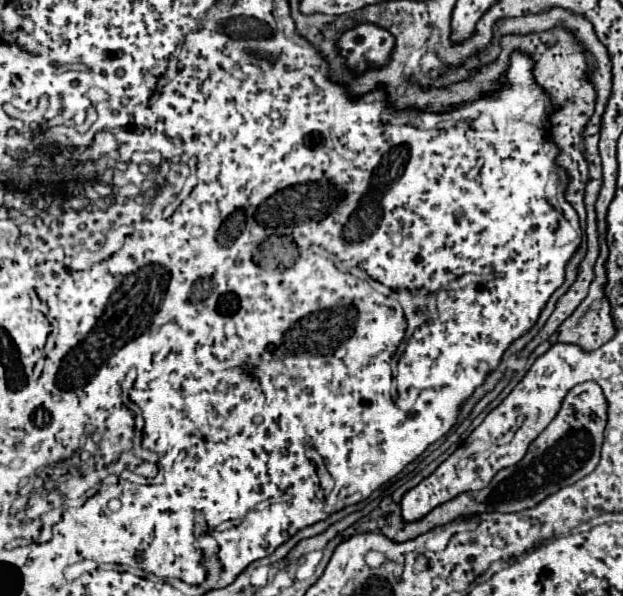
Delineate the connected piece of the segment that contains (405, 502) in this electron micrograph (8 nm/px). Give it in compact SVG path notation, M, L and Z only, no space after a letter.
M420 481L416 487L406 491L406 495L400 501L402 521L406 521L406 523L420 521L422 517L426 517L432 509L436 509L440 505L442 503L434 503L434 499L422 499L422 481Z

